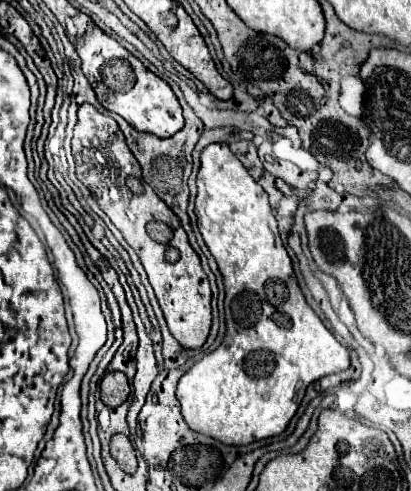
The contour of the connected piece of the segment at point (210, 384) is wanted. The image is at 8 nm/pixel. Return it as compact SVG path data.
M214 143L202 151L196 185L198 229L224 277L228 307L226 335L216 351L202 357L180 377L176 397L182 407L182 417L192 431L214 437L224 445L248 445L280 435L296 415L306 387L320 377L346 371L350 367L350 357L348 349L338 343L332 331L324 327L320 317L306 303L298 281L292 281L296 279L292 261L282 245L268 195L232 155L228 145Z

